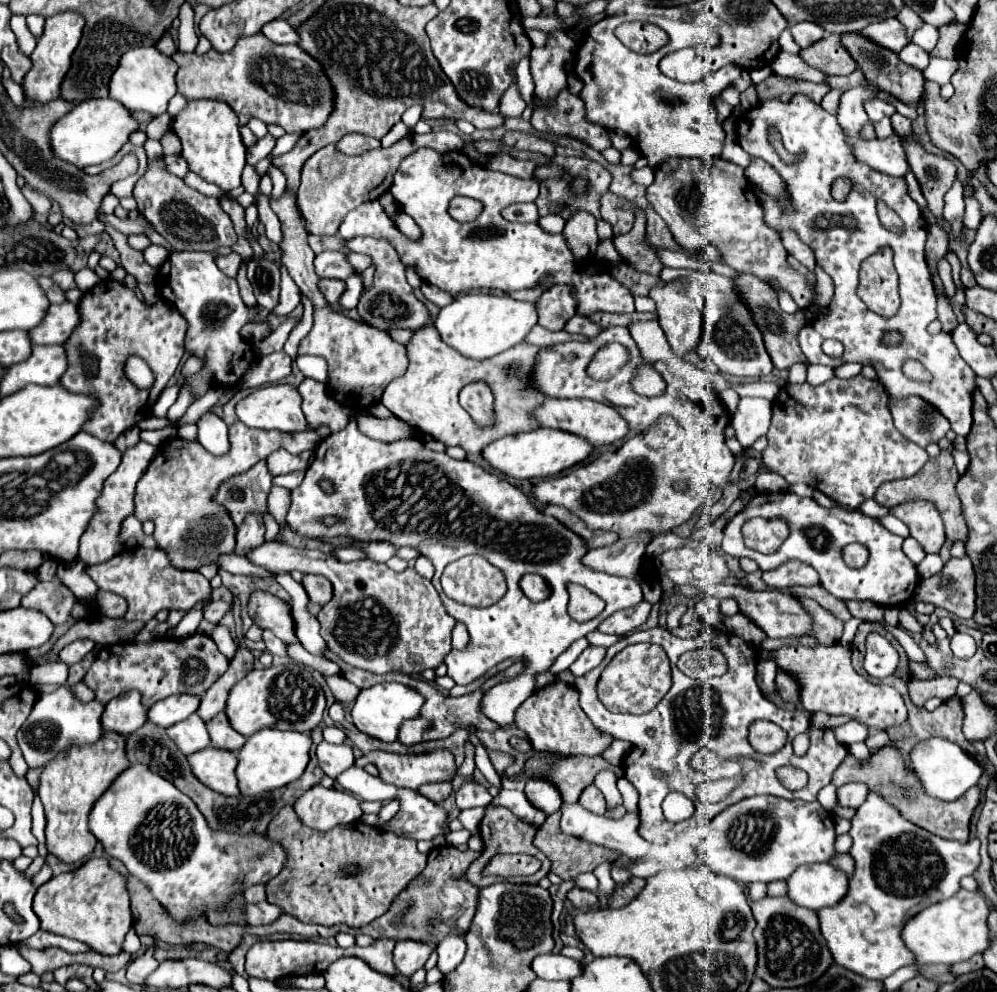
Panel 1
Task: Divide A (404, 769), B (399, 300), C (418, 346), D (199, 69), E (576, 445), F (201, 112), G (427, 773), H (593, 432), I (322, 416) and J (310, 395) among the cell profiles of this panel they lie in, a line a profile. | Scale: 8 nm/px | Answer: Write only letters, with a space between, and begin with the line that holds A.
A G
B
C
D
E
F
H
I J

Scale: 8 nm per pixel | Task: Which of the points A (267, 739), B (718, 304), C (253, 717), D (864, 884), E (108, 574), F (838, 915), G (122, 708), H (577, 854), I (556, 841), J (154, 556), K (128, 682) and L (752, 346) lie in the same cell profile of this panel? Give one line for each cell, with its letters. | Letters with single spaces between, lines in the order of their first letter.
A
B L
C
D F
E J
G
H I
K

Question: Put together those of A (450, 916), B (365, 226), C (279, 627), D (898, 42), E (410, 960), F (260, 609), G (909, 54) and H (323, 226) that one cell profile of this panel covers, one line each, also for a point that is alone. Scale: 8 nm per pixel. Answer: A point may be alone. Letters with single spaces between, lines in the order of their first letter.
A
B
C F
D
E
G
H

